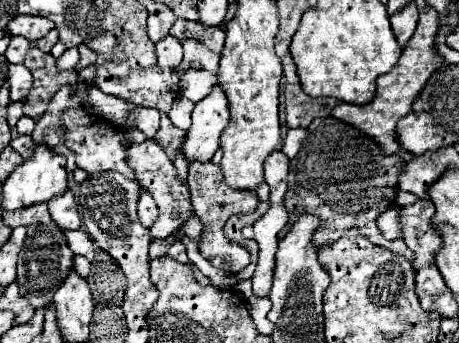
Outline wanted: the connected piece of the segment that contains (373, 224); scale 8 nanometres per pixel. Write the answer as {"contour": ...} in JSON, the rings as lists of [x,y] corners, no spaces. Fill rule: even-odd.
{"contour":[[[333,116],[315,120],[307,128],[303,148],[289,164],[289,188],[285,194],[289,222],[279,232],[279,238],[289,232],[289,226],[297,220],[299,212],[315,212],[317,216],[323,216],[323,228],[315,232],[317,246],[329,246],[339,240],[339,232],[351,226],[359,226],[373,244],[413,262],[415,256],[405,242],[389,242],[377,228],[379,214],[395,206],[397,180],[403,164],[405,160],[399,154],[383,154],[381,146],[359,128],[343,124]]]}

